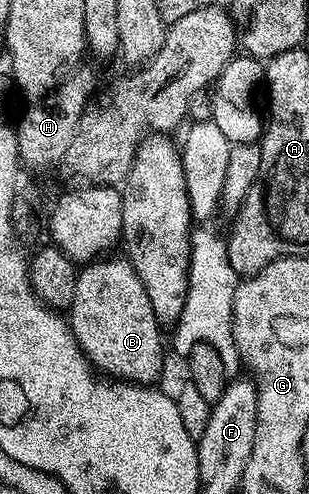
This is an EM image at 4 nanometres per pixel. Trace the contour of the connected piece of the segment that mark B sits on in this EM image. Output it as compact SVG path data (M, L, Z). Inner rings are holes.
M113 255L80 266L73 302L67 310L69 329L98 374L109 379L153 385L160 382L157 380L165 369L167 345L161 342L163 326L128 256L109 256Z

